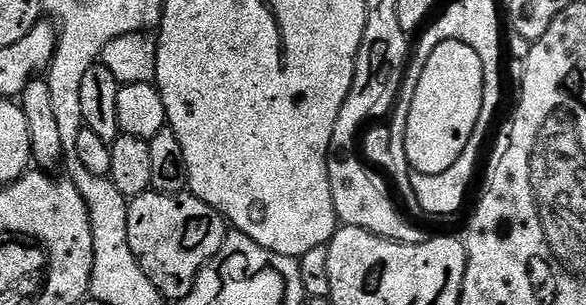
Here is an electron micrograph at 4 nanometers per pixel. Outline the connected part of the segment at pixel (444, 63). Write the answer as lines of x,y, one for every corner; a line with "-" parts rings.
447,40
439,44
428,56
423,76
411,100
411,110
404,115
405,119
405,158
413,165
412,169
418,174
438,174
447,172
451,164
459,160
470,149
469,141
477,134
479,112
483,108
483,80
487,73
487,65
479,60
474,49
459,40

